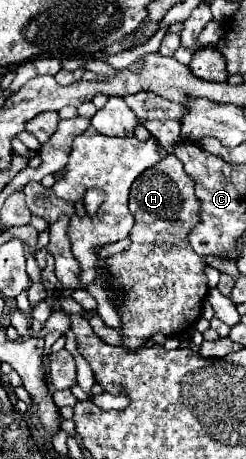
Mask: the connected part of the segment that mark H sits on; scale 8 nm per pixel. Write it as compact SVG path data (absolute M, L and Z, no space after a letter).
M167 155L133 181L129 193L129 209L135 219L135 225L129 233L131 245L123 253L107 257L103 261L103 267L107 271L109 287L117 291L115 297L125 299L121 305L117 305L117 313L121 319L119 335L123 337L121 345L135 351L141 349L157 333L163 333L165 337L181 337L183 333L191 331L201 317L201 307L207 299L209 285L207 275L203 273L205 263L187 241L187 231L191 231L199 223L199 201L195 197L195 181L185 173L183 163L175 155Z

